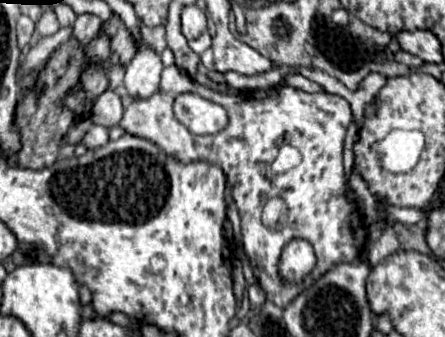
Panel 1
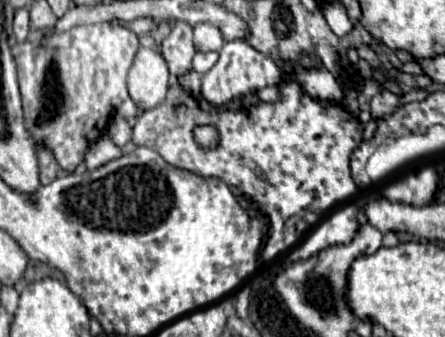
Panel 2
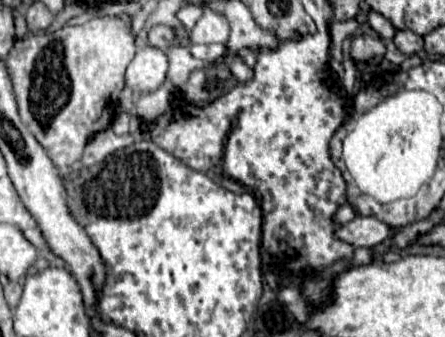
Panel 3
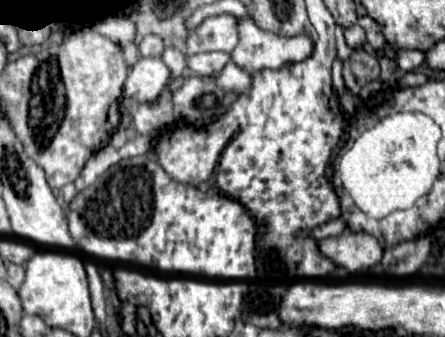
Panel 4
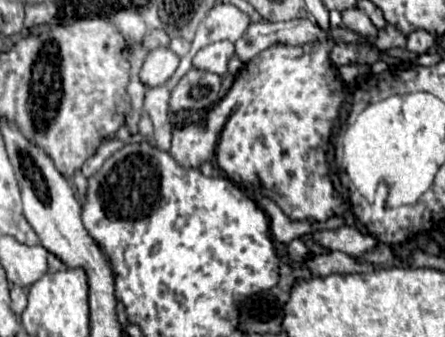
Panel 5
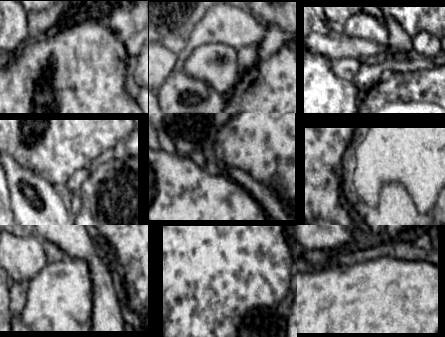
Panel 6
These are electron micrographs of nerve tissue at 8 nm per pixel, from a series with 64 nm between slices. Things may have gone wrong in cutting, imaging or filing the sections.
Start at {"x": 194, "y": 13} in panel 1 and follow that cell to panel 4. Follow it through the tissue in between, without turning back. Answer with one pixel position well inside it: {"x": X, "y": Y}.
{"x": 219, "y": 32}

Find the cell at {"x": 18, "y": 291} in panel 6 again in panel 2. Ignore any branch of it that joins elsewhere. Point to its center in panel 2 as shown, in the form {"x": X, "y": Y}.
{"x": 9, "y": 298}

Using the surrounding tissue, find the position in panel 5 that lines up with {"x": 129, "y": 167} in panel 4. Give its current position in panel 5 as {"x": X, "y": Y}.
{"x": 135, "y": 152}

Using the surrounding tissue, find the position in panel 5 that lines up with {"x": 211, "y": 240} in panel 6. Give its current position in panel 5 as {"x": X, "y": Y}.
{"x": 198, "y": 238}

